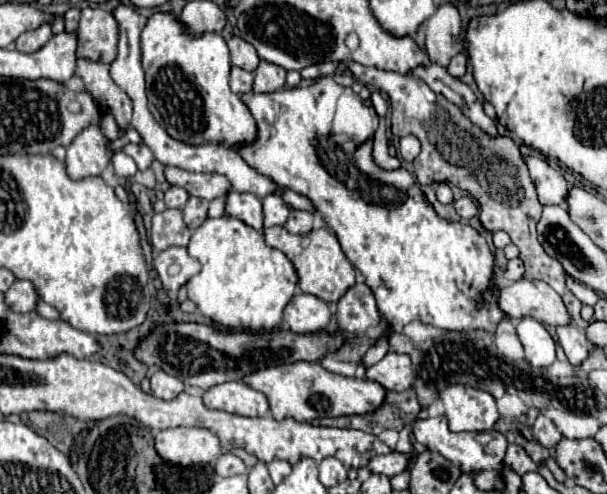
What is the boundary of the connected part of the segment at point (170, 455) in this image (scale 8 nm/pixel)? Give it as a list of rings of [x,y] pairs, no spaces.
[[[165,428],[155,434],[155,448],[161,458],[169,462],[191,466],[207,464],[221,452],[221,444],[207,428]]]

